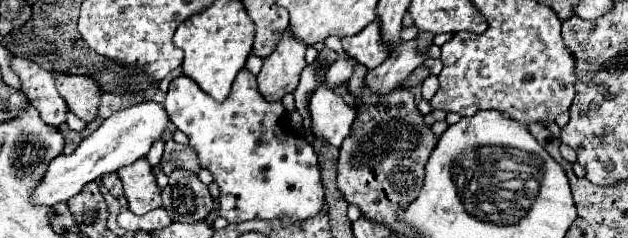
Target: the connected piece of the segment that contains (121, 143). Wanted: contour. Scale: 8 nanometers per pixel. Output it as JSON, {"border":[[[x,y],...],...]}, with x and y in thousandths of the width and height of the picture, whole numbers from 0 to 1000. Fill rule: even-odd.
{"border":[[[228,424],[221,441],[180,475],[148,567],[132,584],[113,651],[94,651],[75,693],[72,735],[49,811],[53,861],[84,870],[94,845],[110,845],[132,794],[135,769],[158,761],[161,735],[183,727],[189,702],[199,702],[215,668],[231,660],[237,643],[240,601],[260,576],[266,525],[269,475],[263,475],[263,450],[250,424]]]}

